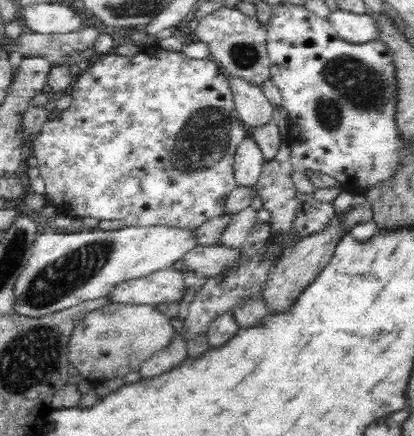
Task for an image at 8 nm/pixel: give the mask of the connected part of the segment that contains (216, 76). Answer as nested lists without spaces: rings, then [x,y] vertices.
[[[161,46],[143,48],[131,60],[111,52],[107,56],[95,58],[91,62],[91,66],[87,68],[87,72],[81,72],[75,78],[75,82],[71,86],[71,98],[73,98],[73,102],[71,102],[69,110],[53,114],[33,142],[33,156],[39,162],[37,168],[41,172],[41,178],[45,180],[45,188],[47,188],[45,196],[57,208],[57,216],[63,214],[63,216],[71,216],[71,218],[79,218],[79,220],[91,216],[97,220],[123,220],[127,226],[169,226],[169,228],[197,230],[203,222],[225,214],[227,198],[237,188],[235,170],[233,170],[235,154],[237,154],[239,144],[247,136],[251,136],[251,132],[241,122],[241,116],[235,108],[231,86],[225,78],[225,72],[221,70],[221,66],[217,62],[213,62],[211,58],[191,60],[183,52],[165,52]]]

